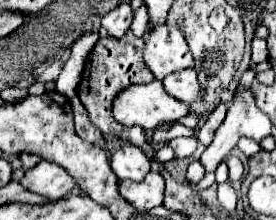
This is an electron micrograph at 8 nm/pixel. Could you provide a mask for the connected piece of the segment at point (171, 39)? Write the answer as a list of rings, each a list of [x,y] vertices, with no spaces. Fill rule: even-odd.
[[[168,25],[152,27],[144,37],[144,63],[158,81],[172,71],[194,65],[184,33],[178,27]]]

